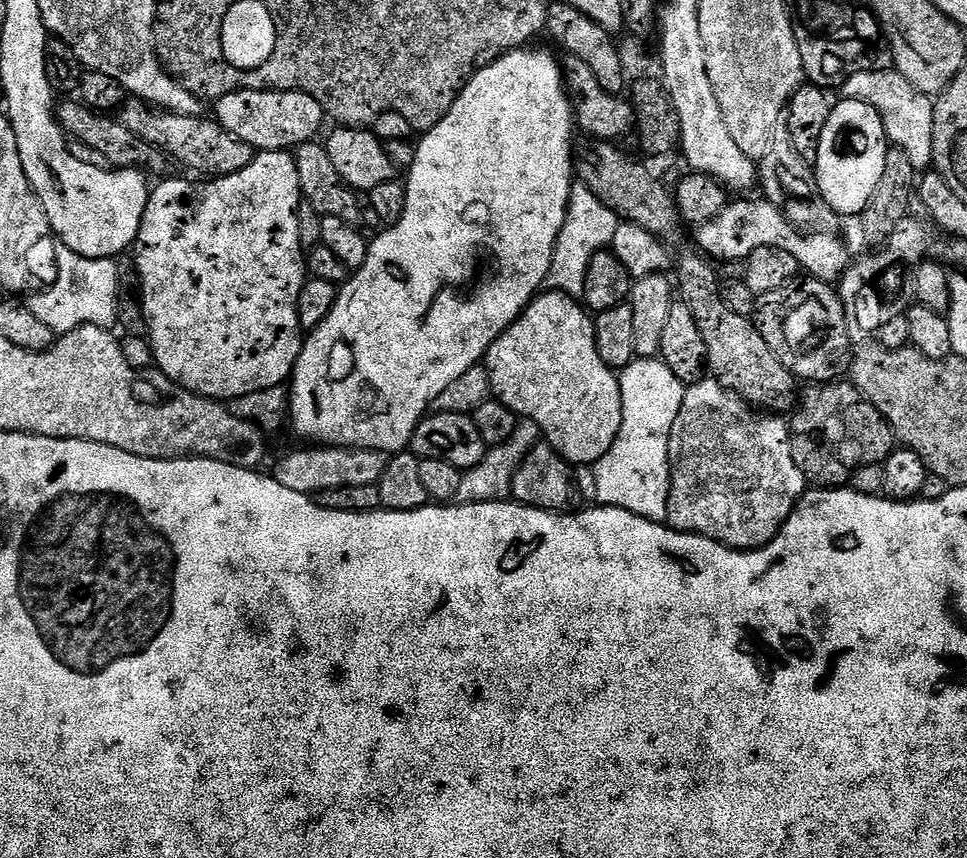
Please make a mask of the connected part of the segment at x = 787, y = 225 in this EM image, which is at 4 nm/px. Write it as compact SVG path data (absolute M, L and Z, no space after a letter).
M733 199L714 218L695 229L696 244L703 255L716 262L729 260L747 261L754 250L762 246L774 246L778 250L786 250L791 254L801 269L811 279L821 282L836 282L836 279L848 268L848 248L836 236L828 232L808 232L801 230L797 225L790 223L783 212L778 210L769 200Z

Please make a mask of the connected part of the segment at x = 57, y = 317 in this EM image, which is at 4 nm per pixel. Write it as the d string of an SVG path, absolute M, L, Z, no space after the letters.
M63 246L57 249L56 281L45 292L27 301L29 310L58 334L73 332L87 324L111 329L116 320L116 295L120 292L117 261L82 258Z

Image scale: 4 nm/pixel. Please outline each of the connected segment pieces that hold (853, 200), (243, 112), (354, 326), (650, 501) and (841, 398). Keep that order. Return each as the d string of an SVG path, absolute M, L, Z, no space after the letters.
M841 99L833 107L830 118L822 130L814 153L816 184L825 205L840 216L859 217L867 206L890 149L888 135L884 132L882 118L874 106L861 100Z
M241 88L234 94L226 94L215 101L214 119L216 123L234 138L242 138L257 152L287 152L302 144L315 141L320 127L326 124L322 106L310 94L301 92L263 92Z
M535 48L507 52L474 74L442 122L419 137L420 142L415 145L416 157L406 172L406 210L402 210L402 218L376 234L381 236L371 237L366 262L362 262L362 266L355 269L337 291L334 310L330 310L326 322L311 329L301 343L298 362L290 377L290 424L292 422L293 430L304 439L301 441L329 448L369 448L385 454L405 451L411 445L414 430L429 415L434 398L438 398L438 394L442 394L442 390L457 378L462 378L466 370L477 367L487 357L492 343L524 313L532 297L545 287L550 258L566 222L574 183L574 117L568 89L564 87L561 61Z
M637 358L619 373L622 390L622 430L614 446L594 465L596 500L605 508L621 508L647 520L667 521L670 488L670 430L686 387L659 358Z
M812 382L803 389L798 400L798 407L790 416L792 434L792 453L794 462L798 462L798 470L802 470L805 481L820 490L838 488L851 481L854 470L871 464L883 465L888 455L894 450L892 427L878 414L878 410L865 396L852 385L824 384L828 382Z

